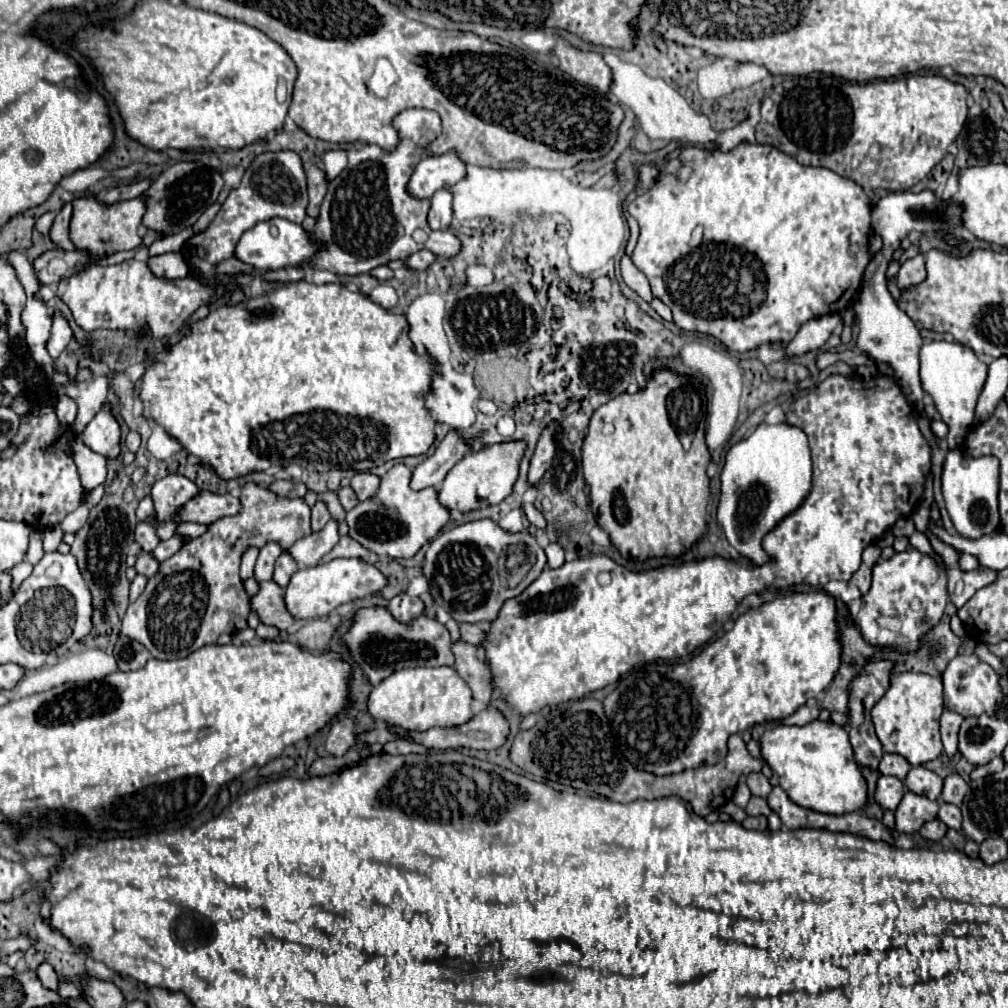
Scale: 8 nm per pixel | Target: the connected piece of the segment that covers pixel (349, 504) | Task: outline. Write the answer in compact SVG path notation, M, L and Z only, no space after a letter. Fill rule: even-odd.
M348 486L348 488L340 488L340 492L338 492L338 498L340 498L340 502L342 502L342 506L346 508L346 510L352 510L356 504L358 504L358 498L356 498L356 492Z

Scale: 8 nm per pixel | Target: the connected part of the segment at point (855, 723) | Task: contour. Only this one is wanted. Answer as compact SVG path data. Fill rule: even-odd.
M888 660L868 662L864 666L862 674L856 676L852 686L850 686L850 744L854 748L858 764L868 766L868 768L878 768L878 762L884 754L882 744L880 744L880 740L874 732L872 720L870 720L870 710L882 698L882 694L886 692L888 684L890 684L890 674L892 674L892 662L888 662Z

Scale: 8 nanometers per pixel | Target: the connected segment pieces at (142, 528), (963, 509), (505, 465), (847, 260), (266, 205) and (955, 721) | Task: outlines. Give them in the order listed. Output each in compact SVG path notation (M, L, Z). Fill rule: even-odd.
M140 522L136 526L134 538L140 544L140 548L146 550L146 552L152 552L160 544L160 538L156 536L156 528L152 524L148 524L148 522Z
M948 450L942 472L942 494L946 510L954 522L954 528L964 538L980 538L998 528L1000 524L998 478L1000 478L1000 462L996 456L972 458L960 450Z
M508 440L500 444L492 444L480 450L468 452L446 476L438 498L448 510L478 510L484 506L492 506L502 502L510 492L518 478L520 460L526 452L524 440Z
M738 144L736 148L732 148L730 152L722 152L718 148L714 150L706 150L706 148L694 148L688 146L680 152L678 156L680 162L690 164L692 168L692 176L686 182L678 182L676 176L666 174L664 178L658 178L654 182L654 186L644 192L642 196L638 196L630 206L628 212L638 220L640 224L640 236L638 236L638 244L632 252L632 262L636 264L638 270L642 270L652 286L652 294L654 298L662 300L674 316L674 324L684 330L684 332L700 332L700 334L708 334L714 336L716 340L720 340L728 350L732 352L750 352L756 350L758 346L762 346L764 342L790 342L796 332L800 330L800 326L804 322L808 322L810 318L818 318L824 314L832 314L832 312L840 312L842 308L846 308L848 304L854 304L856 298L856 290L860 288L864 270L870 262L870 250L868 250L868 236L870 236L870 200L864 194L864 190L848 178L838 176L836 172L828 170L828 168L814 168L814 166L802 166L800 162L796 162L796 158L780 152L778 148L770 146L770 144ZM696 226L704 228L704 236L702 236L702 244L692 248L690 242L690 234Z
M290 150L258 154L246 168L240 186L230 192L230 196L222 204L216 218L208 224L208 228L204 232L194 234L182 246L182 256L190 266L190 270L194 270L194 274L198 274L200 280L212 280L216 276L252 274L254 266L240 262L234 254L240 236L246 230L254 228L258 222L266 222L276 216L300 224L306 218L306 206L308 206L308 192L300 156Z
M946 710L942 712L942 718L940 718L940 734L942 734L942 744L944 744L944 752L948 756L954 756L958 752L958 730L960 730L960 724L962 724L962 716L952 712L952 710Z

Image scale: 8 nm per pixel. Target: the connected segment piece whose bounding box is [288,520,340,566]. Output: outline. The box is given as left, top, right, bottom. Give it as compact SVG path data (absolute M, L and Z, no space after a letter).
M328 520L328 524L320 532L312 532L310 536L300 538L288 552L302 566L316 566L322 560L322 556L334 548L338 540L340 540L338 522Z

